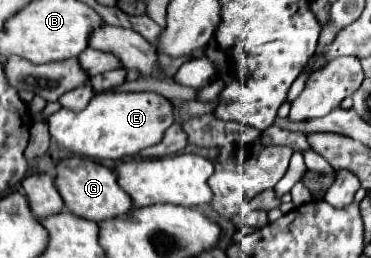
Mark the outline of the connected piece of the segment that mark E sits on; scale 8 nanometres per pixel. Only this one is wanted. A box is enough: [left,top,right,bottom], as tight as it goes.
[48,91,172,159]

